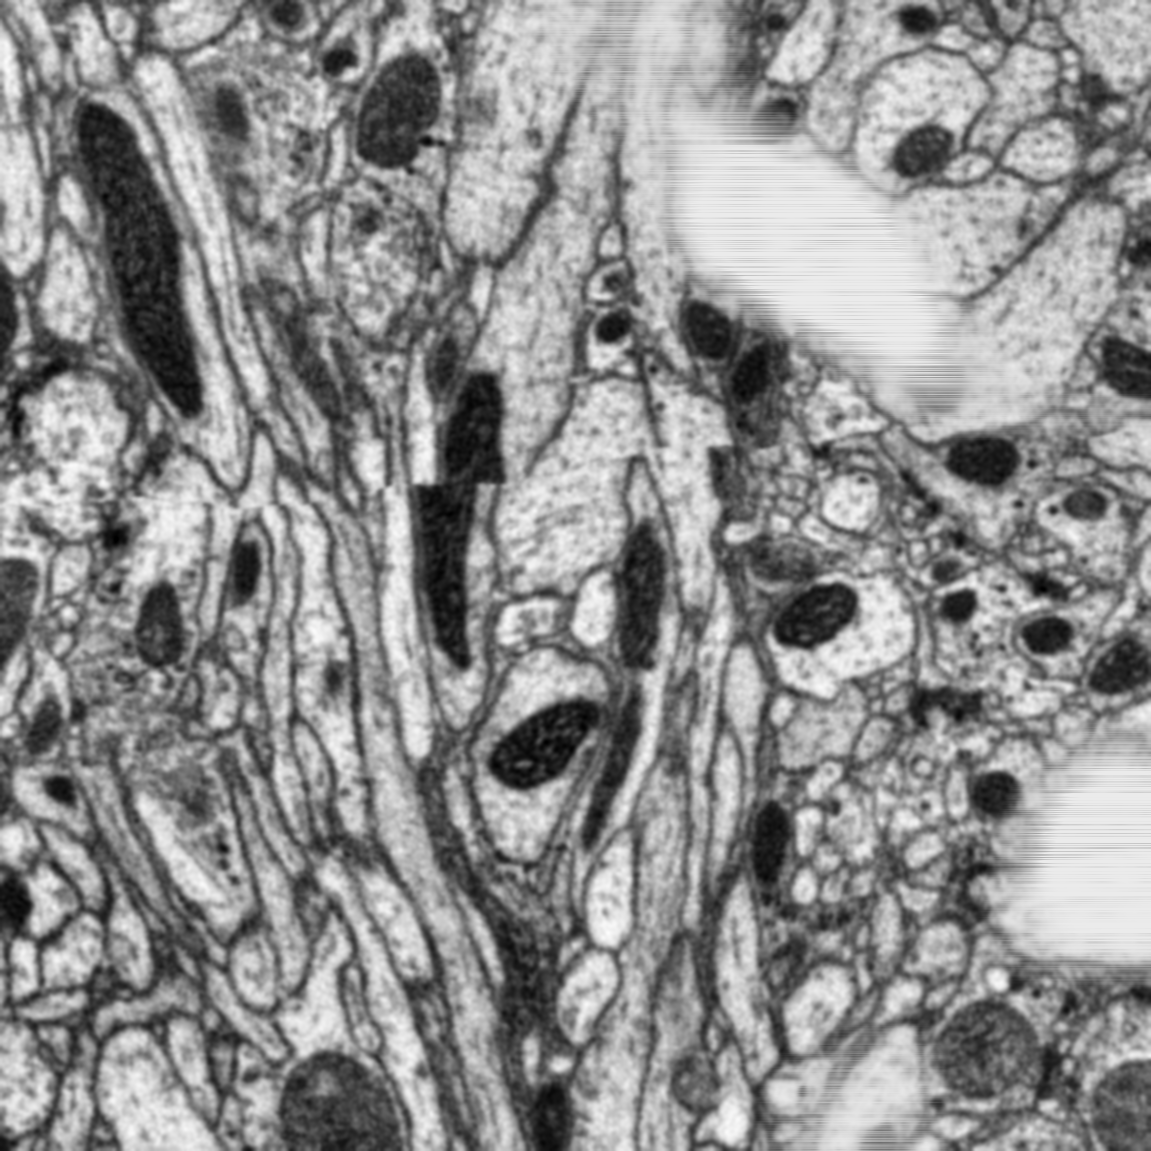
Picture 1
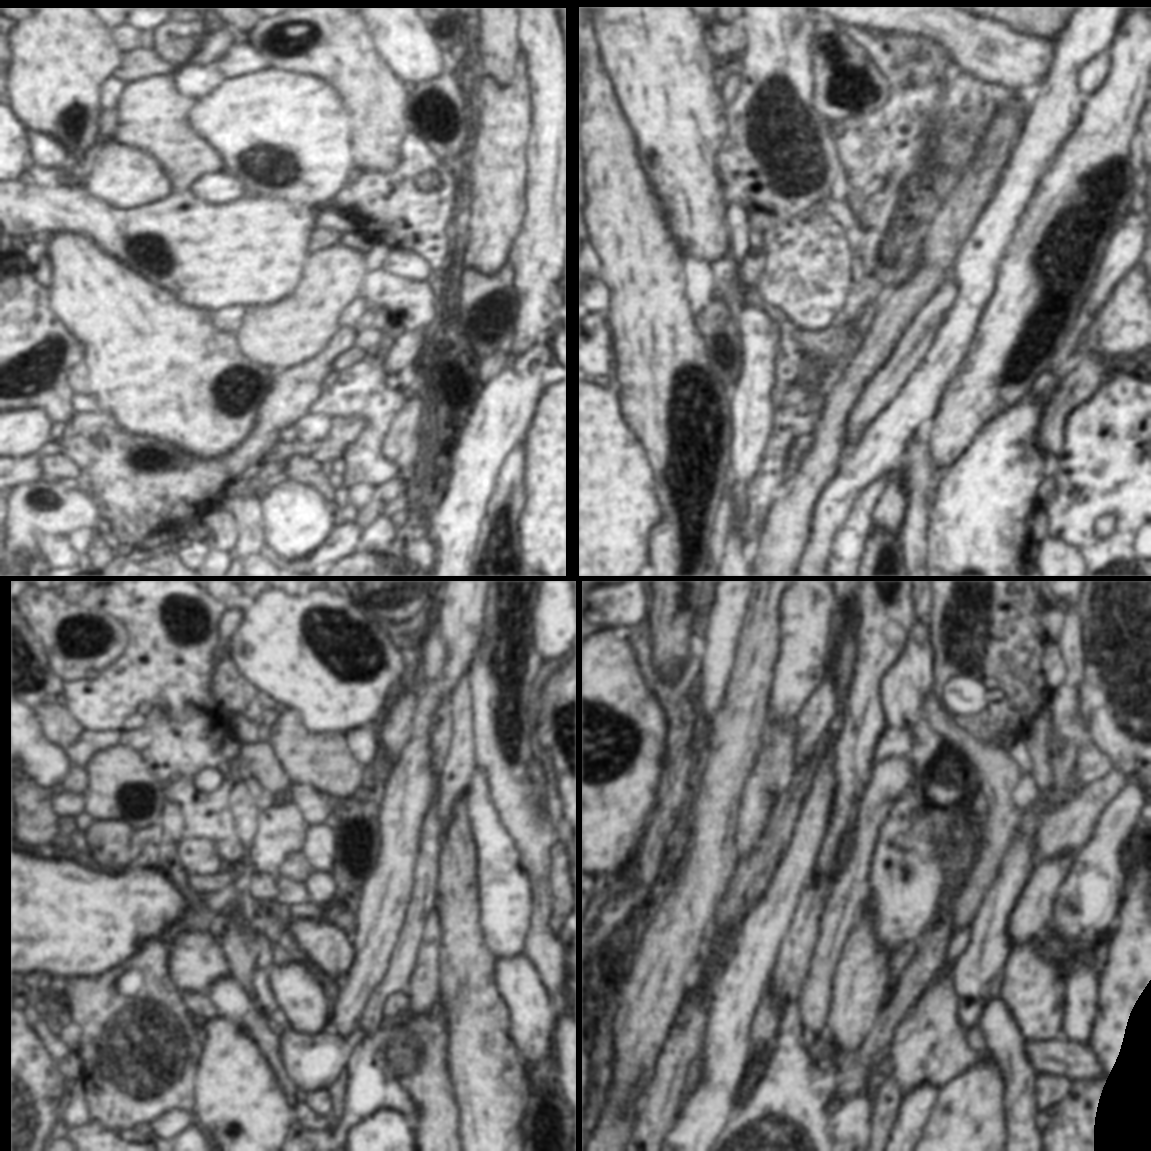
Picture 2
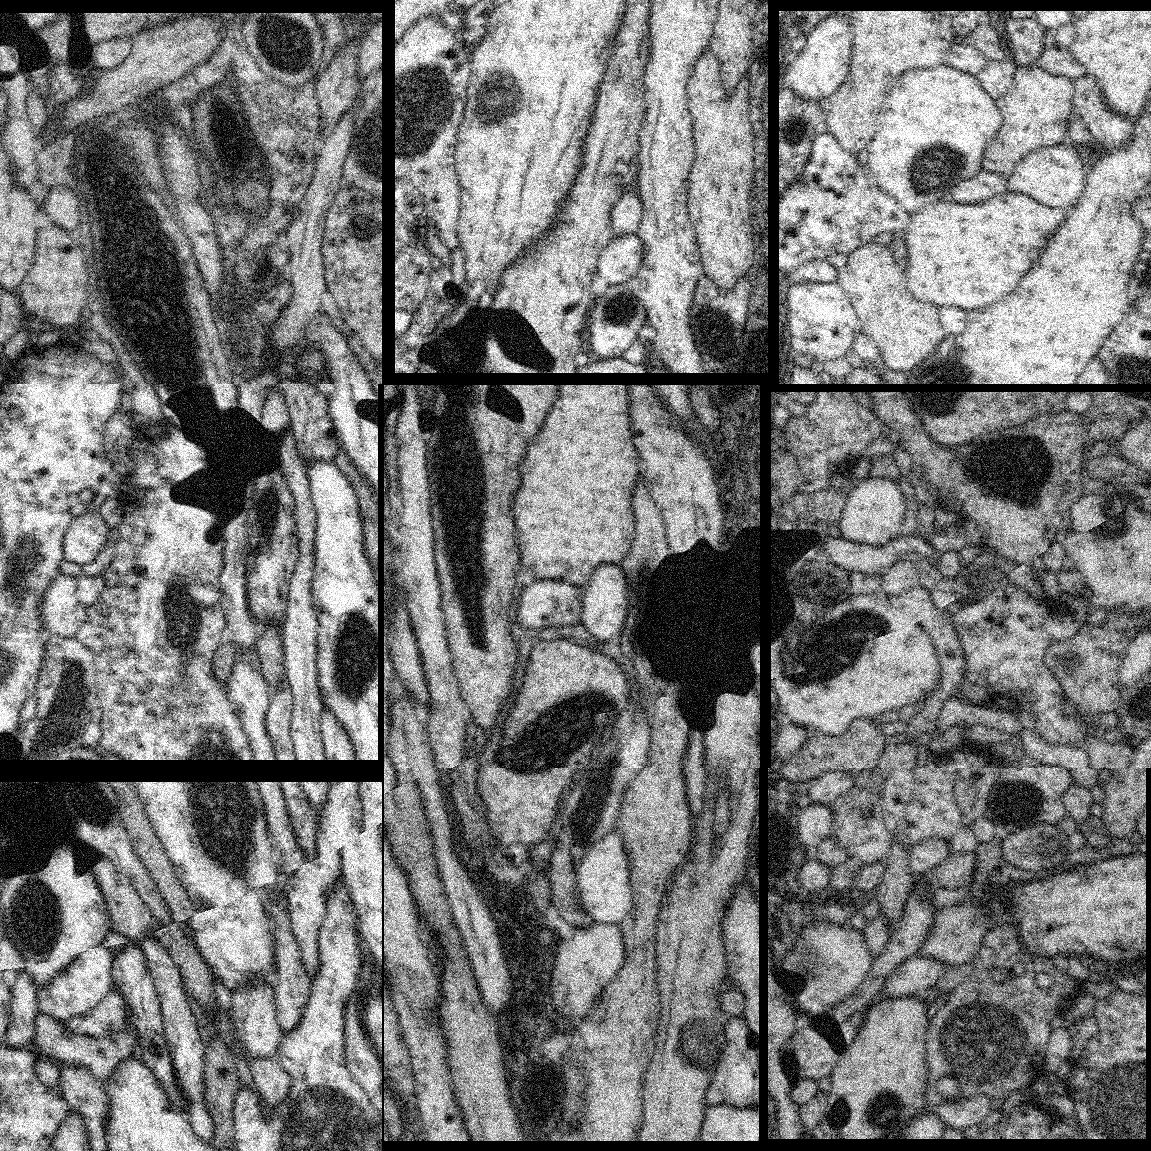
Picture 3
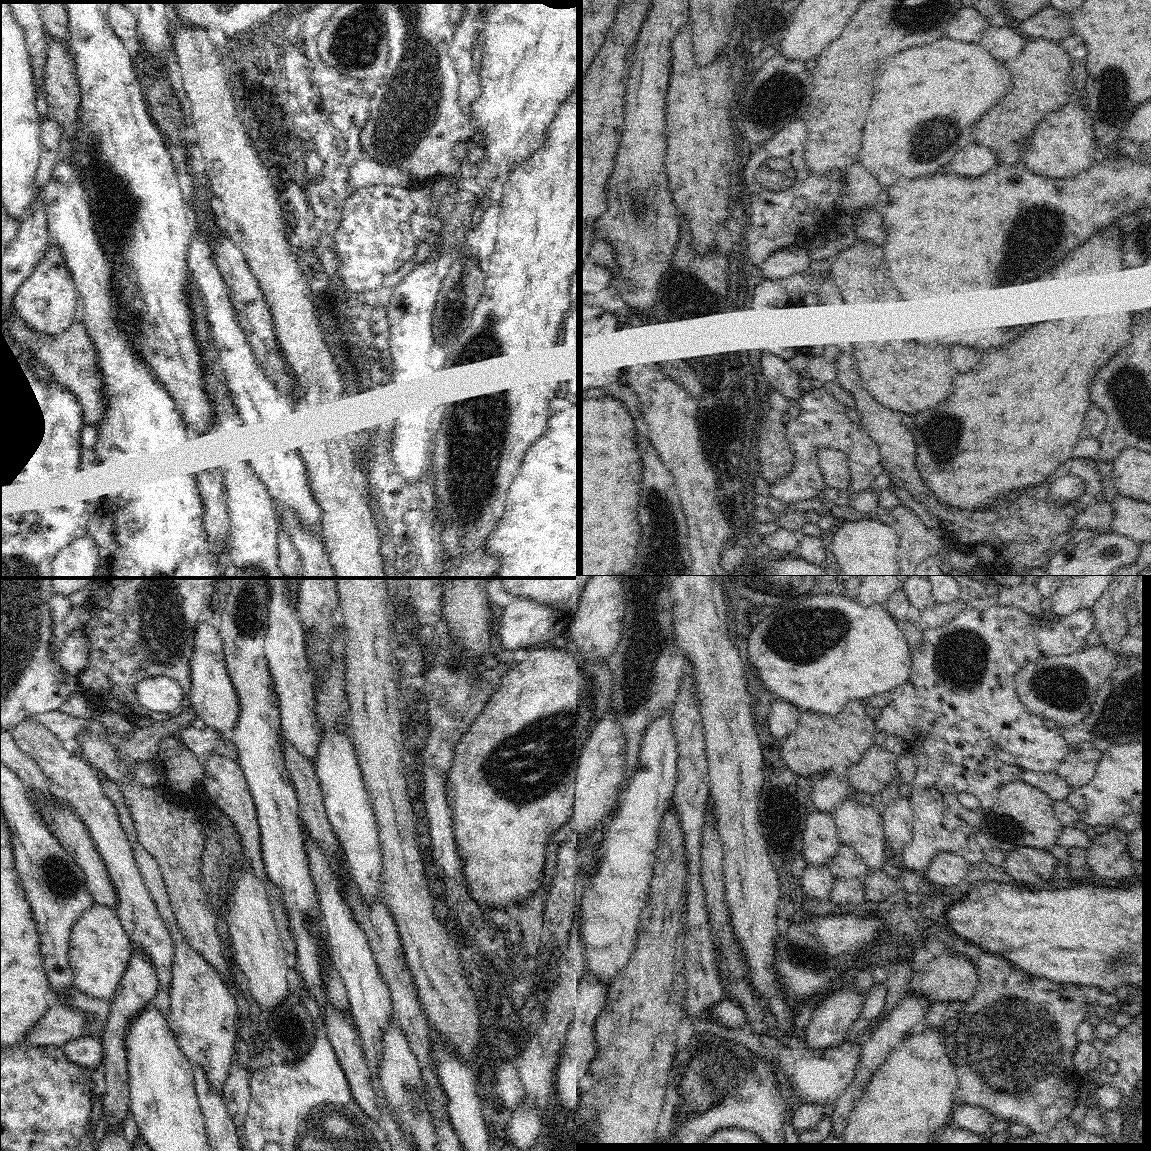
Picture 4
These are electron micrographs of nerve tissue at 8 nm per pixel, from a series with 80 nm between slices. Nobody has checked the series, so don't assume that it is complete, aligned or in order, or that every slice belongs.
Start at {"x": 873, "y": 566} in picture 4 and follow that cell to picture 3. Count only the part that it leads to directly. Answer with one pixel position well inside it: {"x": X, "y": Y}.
{"x": 873, "y": 514}

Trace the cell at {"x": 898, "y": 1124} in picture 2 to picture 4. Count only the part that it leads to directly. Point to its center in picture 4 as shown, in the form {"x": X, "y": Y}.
{"x": 224, "y": 1145}

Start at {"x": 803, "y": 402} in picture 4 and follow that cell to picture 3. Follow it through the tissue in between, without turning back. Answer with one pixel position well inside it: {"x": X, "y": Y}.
{"x": 825, "y": 441}

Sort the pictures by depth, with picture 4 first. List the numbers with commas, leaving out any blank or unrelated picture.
4, 2, 1, 3

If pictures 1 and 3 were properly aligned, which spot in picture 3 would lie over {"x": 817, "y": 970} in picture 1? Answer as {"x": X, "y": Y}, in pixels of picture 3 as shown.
{"x": 824, "y": 947}

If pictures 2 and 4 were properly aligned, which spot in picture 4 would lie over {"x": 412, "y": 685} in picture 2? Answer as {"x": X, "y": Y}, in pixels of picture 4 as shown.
{"x": 743, "y": 653}

